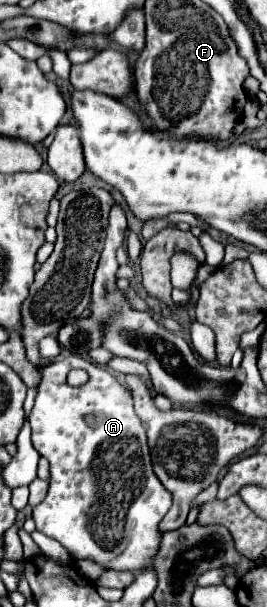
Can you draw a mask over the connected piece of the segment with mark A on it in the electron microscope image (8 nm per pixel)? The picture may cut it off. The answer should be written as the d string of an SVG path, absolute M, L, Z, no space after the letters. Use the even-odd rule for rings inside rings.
M68 354L42 368L42 382L28 422L32 426L32 444L50 462L52 474L46 498L34 508L36 530L58 540L74 560L92 560L116 572L142 572L152 568L152 558L162 538L158 524L172 506L172 494L152 470L146 430L134 412L130 390L102 366L84 360L80 354ZM72 368L86 370L90 380L80 388L68 386L66 374Z

